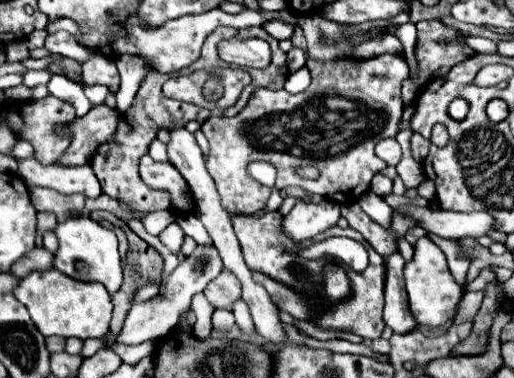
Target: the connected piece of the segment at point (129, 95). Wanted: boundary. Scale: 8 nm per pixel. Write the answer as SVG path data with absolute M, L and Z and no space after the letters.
M121 55L115 63L117 63L117 69L121 73L121 89L115 95L117 97L117 111L125 113L133 103L133 97L135 97L135 91L137 91L141 79L153 67L135 55Z

